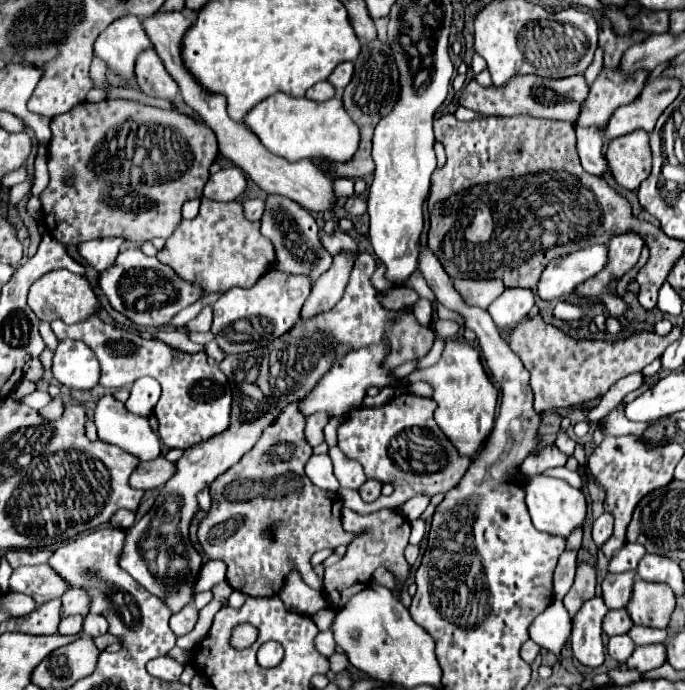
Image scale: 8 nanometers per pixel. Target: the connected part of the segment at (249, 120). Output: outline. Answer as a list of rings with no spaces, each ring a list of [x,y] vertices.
[[[274,94],[272,98],[266,98],[254,106],[244,122],[270,152],[292,162],[302,158],[348,162],[360,144],[360,128],[346,114],[340,96],[334,96],[326,102],[314,102],[308,98],[288,98],[286,94]]]

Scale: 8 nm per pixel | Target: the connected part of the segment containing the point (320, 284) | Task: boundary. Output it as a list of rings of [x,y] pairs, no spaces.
[[[336,254],[332,270],[328,270],[328,274],[322,274],[314,282],[310,296],[306,298],[306,302],[302,306],[300,318],[308,320],[308,318],[314,318],[318,314],[324,314],[324,312],[332,310],[334,304],[344,294],[344,288],[348,284],[350,272],[352,272],[352,266],[348,266],[348,258],[340,258]]]

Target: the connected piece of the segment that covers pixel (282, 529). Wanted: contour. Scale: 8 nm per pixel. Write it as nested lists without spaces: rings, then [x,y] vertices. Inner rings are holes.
[[[290,402],[284,406],[272,426],[268,426],[254,448],[240,458],[236,466],[232,466],[226,474],[222,474],[212,486],[212,510],[202,520],[198,528],[198,540],[204,552],[210,558],[220,558],[228,564],[228,584],[244,592],[246,596],[274,596],[284,586],[284,578],[288,568],[298,568],[304,582],[322,592],[324,582],[316,576],[310,558],[324,548],[336,548],[348,544],[354,534],[348,534],[340,524],[340,496],[336,492],[322,490],[310,482],[304,474],[304,466],[312,456],[312,446],[304,438],[306,420],[298,412],[298,402]],[[268,526],[276,526],[274,536],[264,536],[262,530]]]

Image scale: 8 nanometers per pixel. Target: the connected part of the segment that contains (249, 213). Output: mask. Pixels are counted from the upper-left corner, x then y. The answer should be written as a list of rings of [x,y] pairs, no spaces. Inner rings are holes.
[[[260,198],[244,202],[244,218],[250,222],[258,222],[258,218],[262,216],[262,210],[264,210],[264,200]]]

